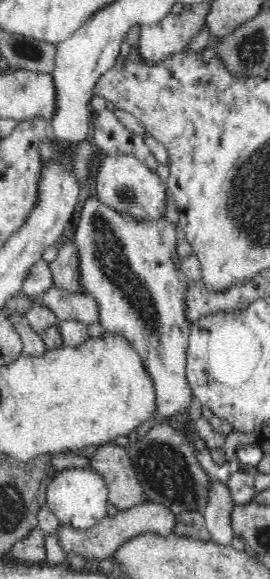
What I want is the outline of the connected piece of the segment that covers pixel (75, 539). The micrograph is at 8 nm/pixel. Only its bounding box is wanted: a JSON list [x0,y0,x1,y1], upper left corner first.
[55,501,176,561]

